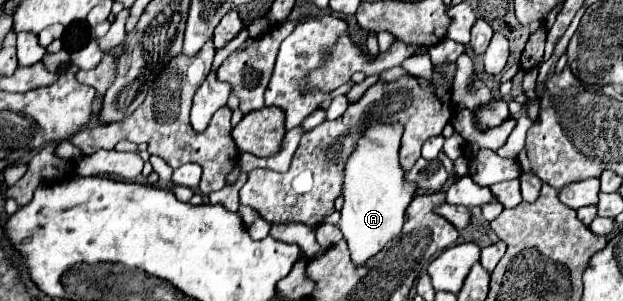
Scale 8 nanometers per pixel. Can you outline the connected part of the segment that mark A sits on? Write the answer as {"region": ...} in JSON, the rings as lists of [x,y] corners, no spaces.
{"region":[[[372,124],[364,130],[364,136],[358,140],[358,146],[344,164],[344,206],[340,210],[338,228],[348,242],[350,256],[356,266],[364,264],[380,252],[386,242],[400,234],[404,212],[418,190],[416,184],[406,184],[404,180],[404,170],[398,160],[400,138],[402,124]]]}

